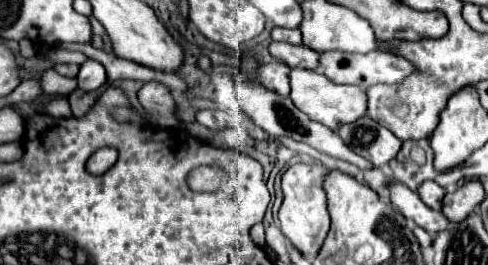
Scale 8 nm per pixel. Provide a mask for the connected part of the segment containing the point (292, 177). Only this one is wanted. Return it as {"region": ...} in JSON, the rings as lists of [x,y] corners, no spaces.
{"region":[[[320,163],[290,165],[282,175],[284,201],[280,207],[280,229],[288,239],[324,239],[330,229],[330,215],[326,211],[326,197],[322,191],[322,175],[328,169]]]}

